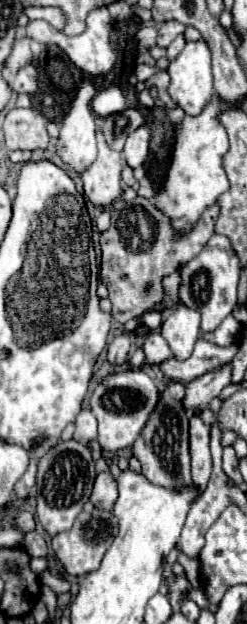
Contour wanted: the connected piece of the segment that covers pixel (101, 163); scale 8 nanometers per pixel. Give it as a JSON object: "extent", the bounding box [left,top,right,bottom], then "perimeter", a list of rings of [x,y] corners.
{"extent":[81,132,121,208],"perimeter":[[[97,132],[97,142],[99,142],[99,156],[89,166],[81,180],[85,188],[85,198],[93,206],[107,208],[113,204],[113,200],[121,194],[121,154],[111,150],[101,134]]]}

